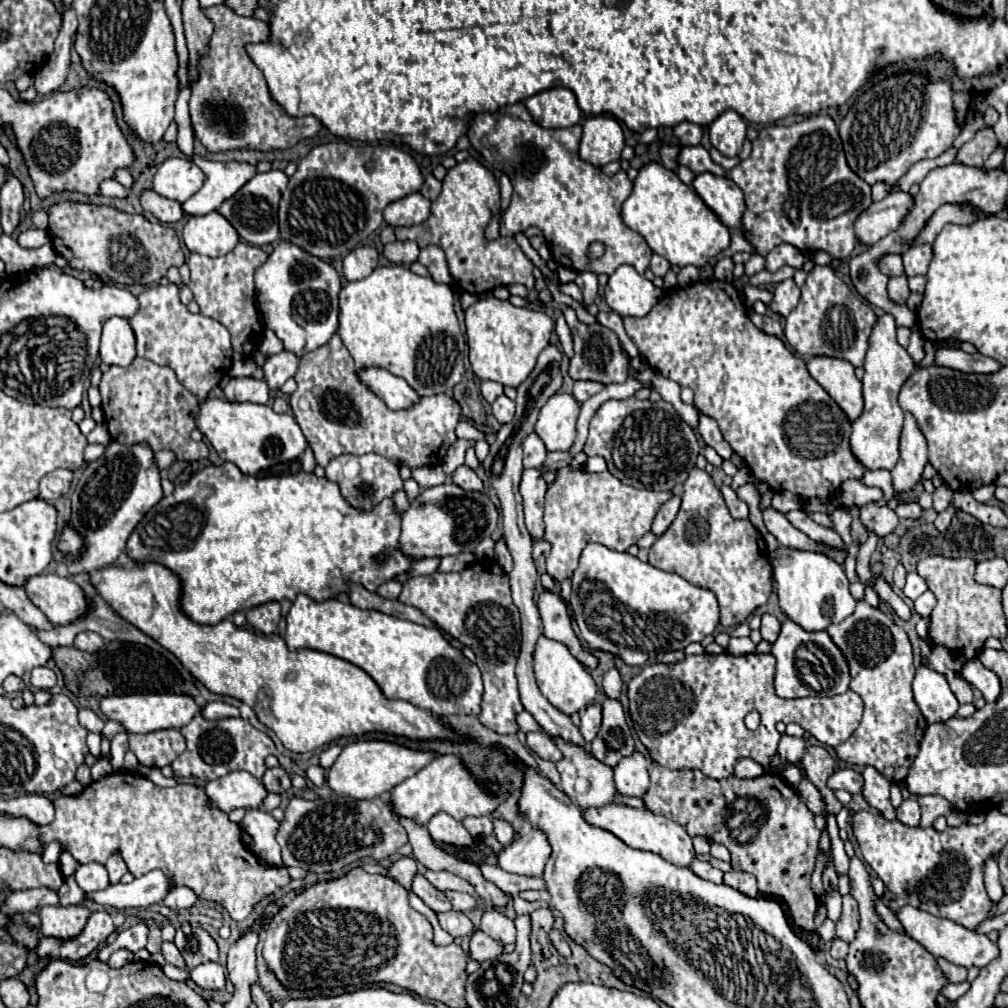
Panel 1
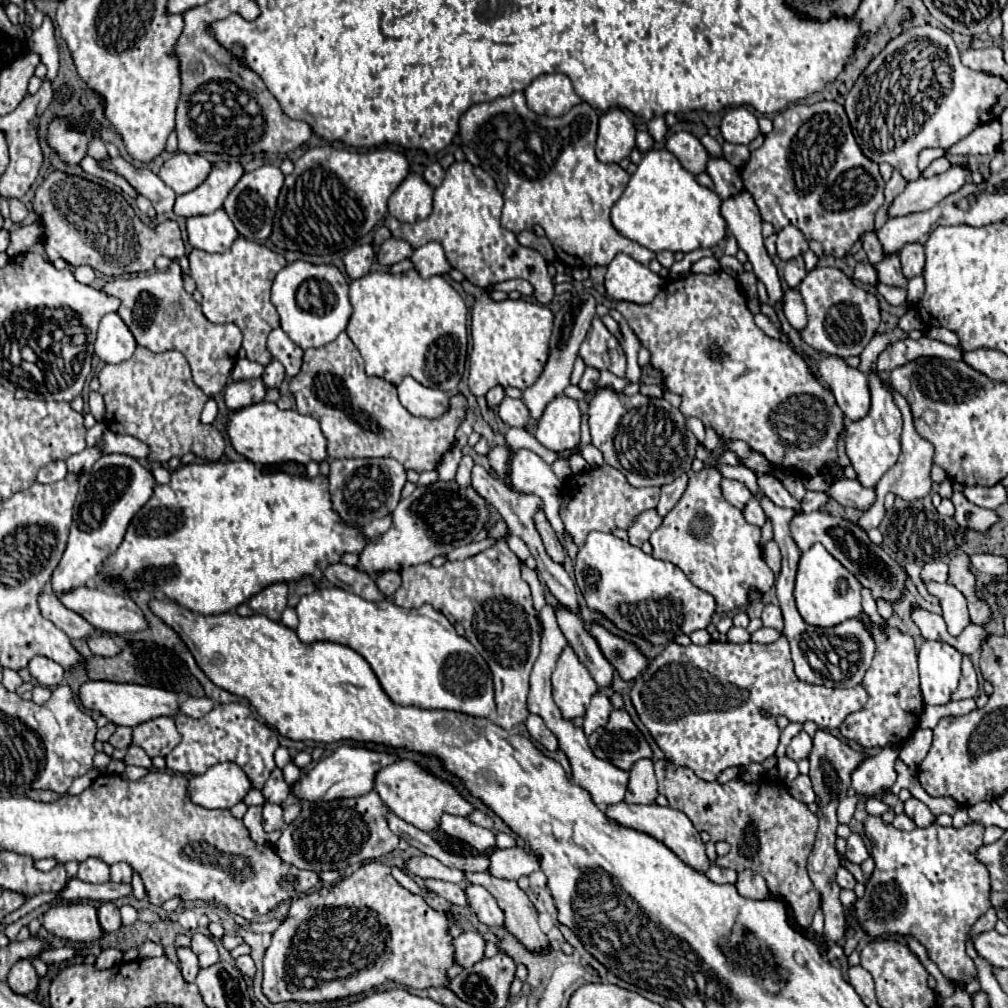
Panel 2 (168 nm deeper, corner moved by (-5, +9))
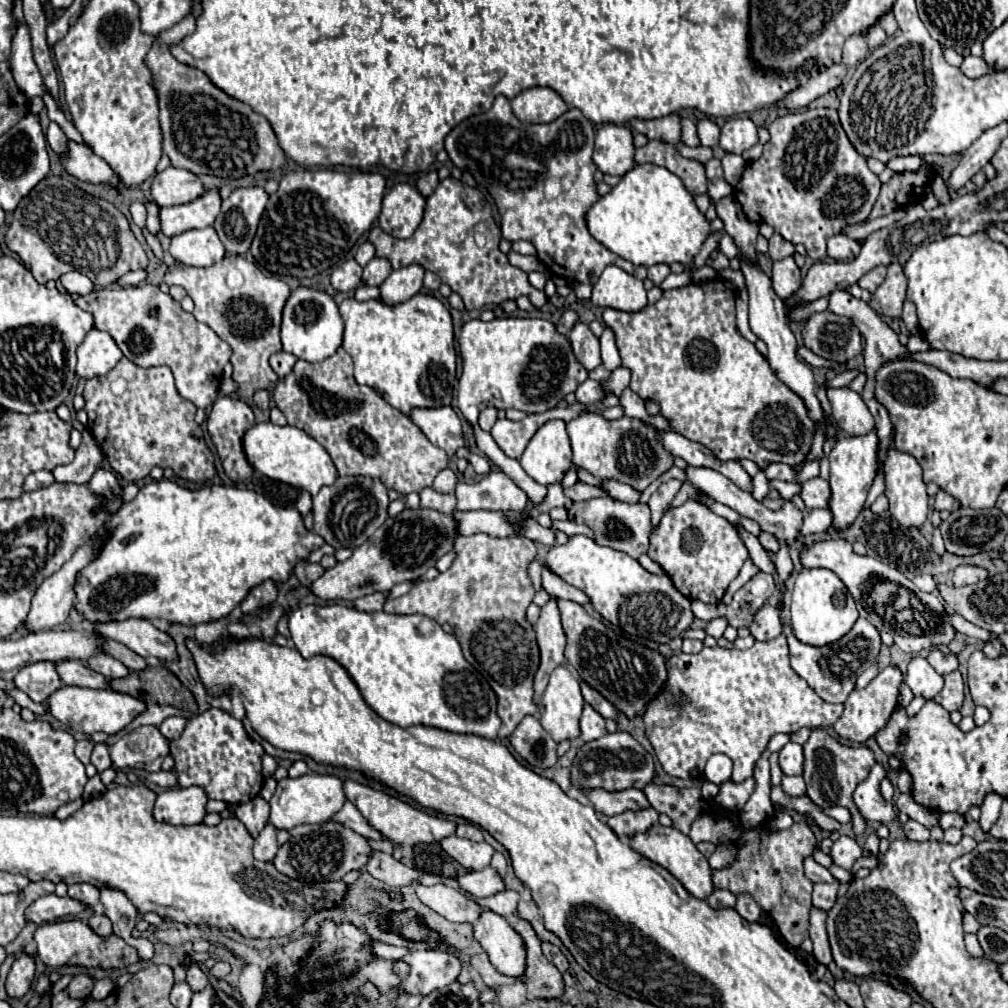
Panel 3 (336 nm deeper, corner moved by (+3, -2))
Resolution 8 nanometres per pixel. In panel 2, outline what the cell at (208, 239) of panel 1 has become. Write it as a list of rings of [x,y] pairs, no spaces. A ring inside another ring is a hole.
[[[223,208],[209,216],[187,218],[189,244],[205,252],[225,252],[237,240],[237,230]]]

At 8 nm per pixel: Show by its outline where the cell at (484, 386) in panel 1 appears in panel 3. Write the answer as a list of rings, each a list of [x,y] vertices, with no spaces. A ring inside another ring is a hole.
[[[485,407],[481,413],[479,413],[479,427],[483,429],[483,431],[491,431],[491,427],[493,427],[493,423],[497,421],[497,409],[495,407]]]

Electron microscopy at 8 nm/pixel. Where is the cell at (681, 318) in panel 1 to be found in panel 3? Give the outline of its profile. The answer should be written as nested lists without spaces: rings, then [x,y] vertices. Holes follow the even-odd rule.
[[[711,279],[711,281],[703,281],[703,283],[691,283],[683,289],[669,289],[663,291],[663,299],[655,305],[647,305],[645,309],[637,311],[637,313],[627,313],[627,311],[617,311],[617,309],[605,309],[603,311],[603,321],[605,325],[609,325],[617,337],[617,347],[623,359],[623,365],[631,369],[631,389],[641,397],[641,399],[653,399],[661,405],[661,415],[667,417],[671,421],[671,429],[681,433],[683,437],[697,441],[701,445],[705,445],[707,449],[711,449],[715,453],[717,459],[727,461],[727,459],[751,459],[755,461],[761,469],[765,469],[771,463],[787,463],[791,467],[803,463],[811,451],[813,445],[813,435],[815,435],[815,423],[809,417],[809,411],[803,403],[803,399],[799,399],[799,395],[795,395],[795,391],[791,391],[779,377],[777,373],[771,369],[771,365],[767,363],[767,359],[757,351],[757,347],[753,343],[749,343],[735,327],[735,291],[731,287],[725,285],[723,279]]]

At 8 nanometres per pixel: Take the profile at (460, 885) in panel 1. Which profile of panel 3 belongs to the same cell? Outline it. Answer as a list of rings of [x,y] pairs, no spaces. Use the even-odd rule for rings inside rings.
[[[373,851],[371,859],[367,863],[367,871],[375,879],[379,879],[391,887],[413,885],[413,881],[417,881],[421,877],[421,873],[415,867],[407,867],[401,861],[393,859],[391,855],[381,853],[381,851]]]

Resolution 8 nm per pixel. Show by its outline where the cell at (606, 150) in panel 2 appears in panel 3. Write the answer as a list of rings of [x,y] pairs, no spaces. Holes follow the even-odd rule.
[[[613,123],[599,127],[595,135],[595,153],[593,153],[593,163],[597,165],[599,171],[623,177],[635,165],[633,155],[635,155],[633,135],[627,127]]]

